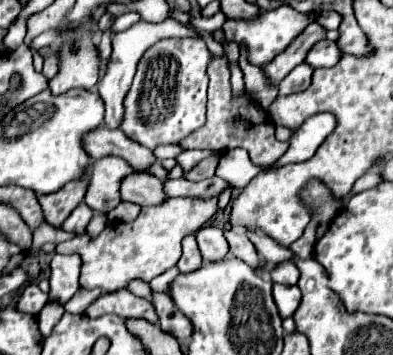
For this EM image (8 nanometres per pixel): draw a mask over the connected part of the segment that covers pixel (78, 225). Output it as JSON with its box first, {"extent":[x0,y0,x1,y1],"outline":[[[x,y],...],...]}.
{"extent":[62,202,92,234],"outline":[[[80,202],[80,204],[74,208],[74,212],[70,214],[70,218],[64,220],[62,230],[66,230],[66,232],[76,232],[76,234],[84,234],[86,224],[90,222],[90,218],[92,218],[92,210],[90,210],[84,202]]]}

